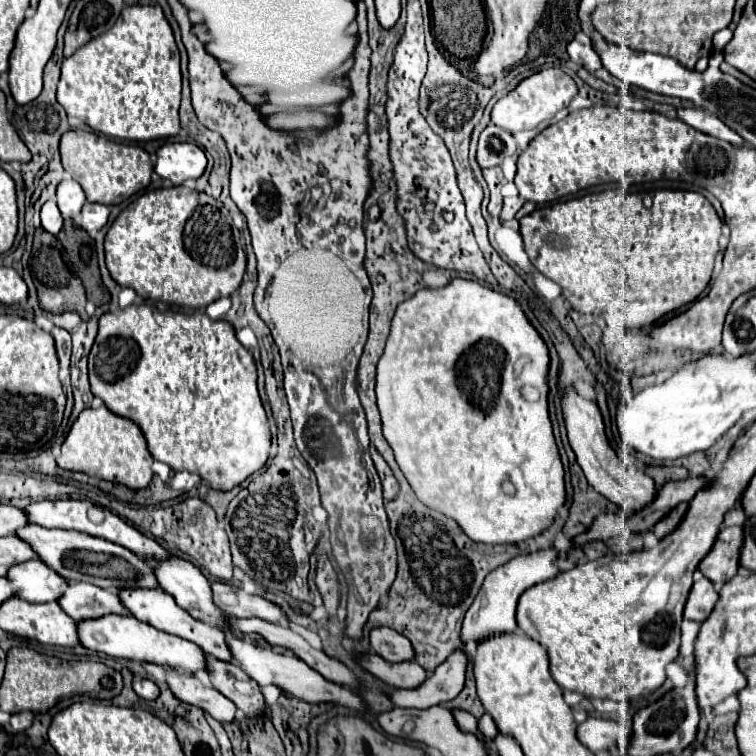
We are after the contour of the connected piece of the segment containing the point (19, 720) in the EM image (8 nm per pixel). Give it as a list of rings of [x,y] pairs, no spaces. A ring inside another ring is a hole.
[[[16,712],[16,714],[12,714],[10,722],[6,724],[6,732],[10,732],[10,734],[24,732],[32,724],[32,718],[34,718],[32,712]]]

